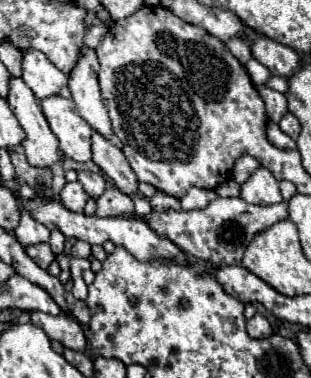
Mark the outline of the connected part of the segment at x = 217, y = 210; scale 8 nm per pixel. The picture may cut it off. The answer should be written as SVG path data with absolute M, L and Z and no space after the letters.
M216 198L202 210L190 210L190 212L152 210L148 216L130 214L128 218L144 220L150 228L156 228L156 232L160 232L160 236L168 236L168 240L172 240L174 244L180 244L180 248L184 248L186 254L190 254L194 258L202 258L216 266L224 266L224 264L240 264L242 262L242 254L246 250L244 240L248 246L250 240L258 232L276 224L278 220L288 218L288 204L280 202L280 204L272 204L272 206L254 206L254 204L244 202L242 198Z

